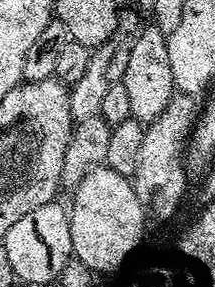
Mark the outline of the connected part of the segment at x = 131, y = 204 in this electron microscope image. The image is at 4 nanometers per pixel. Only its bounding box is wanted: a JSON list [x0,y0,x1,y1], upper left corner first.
[68,167,147,271]

